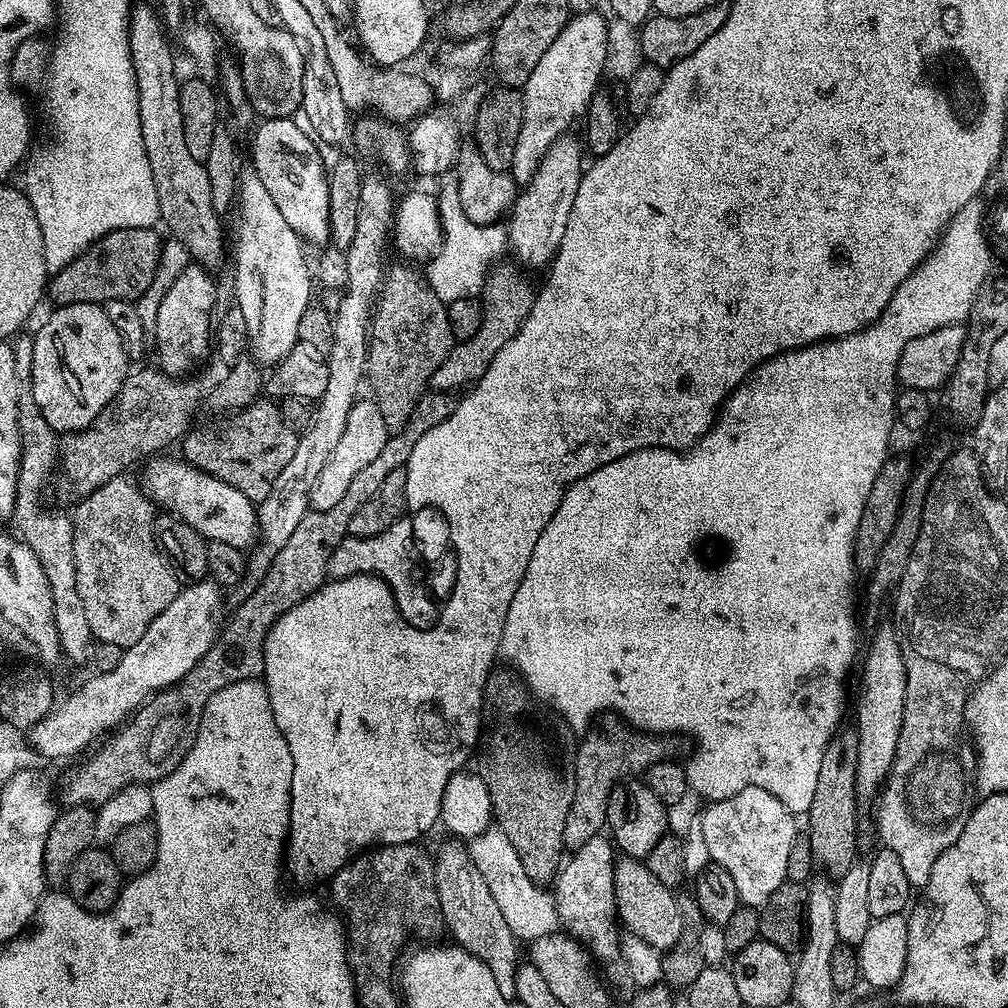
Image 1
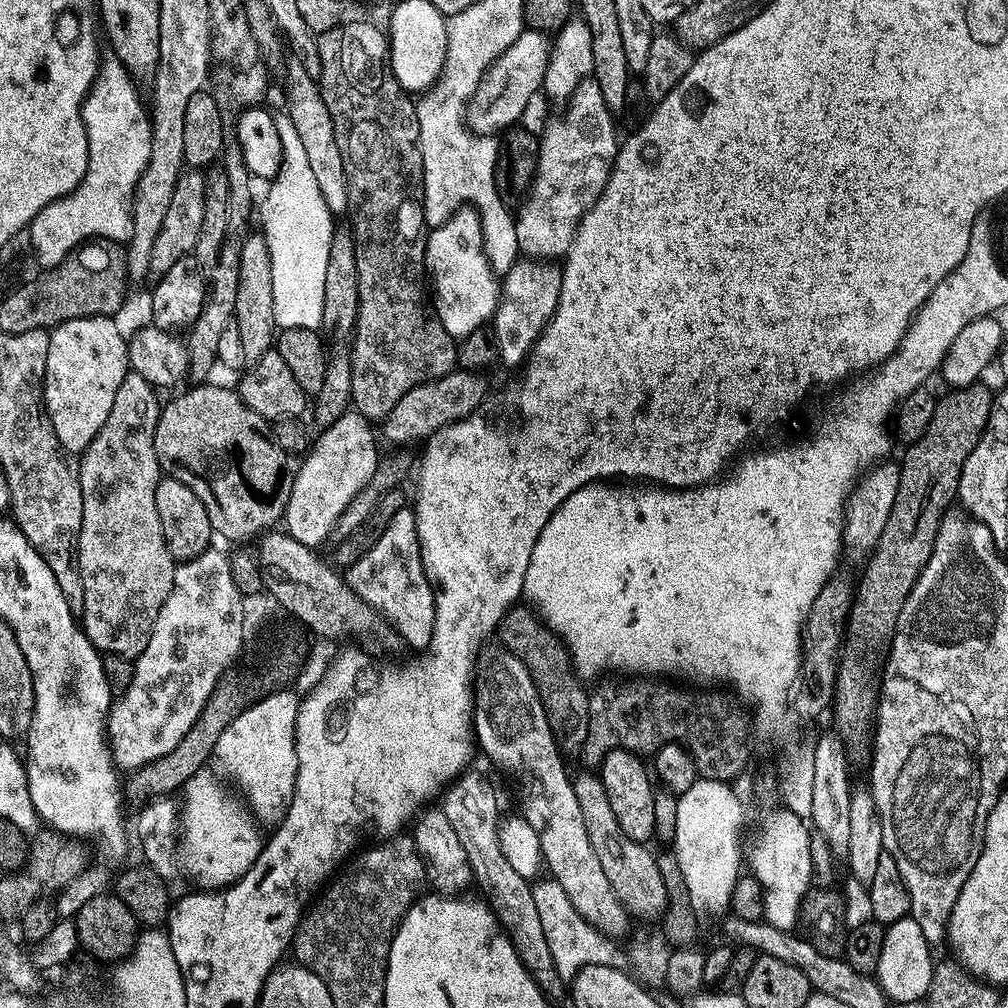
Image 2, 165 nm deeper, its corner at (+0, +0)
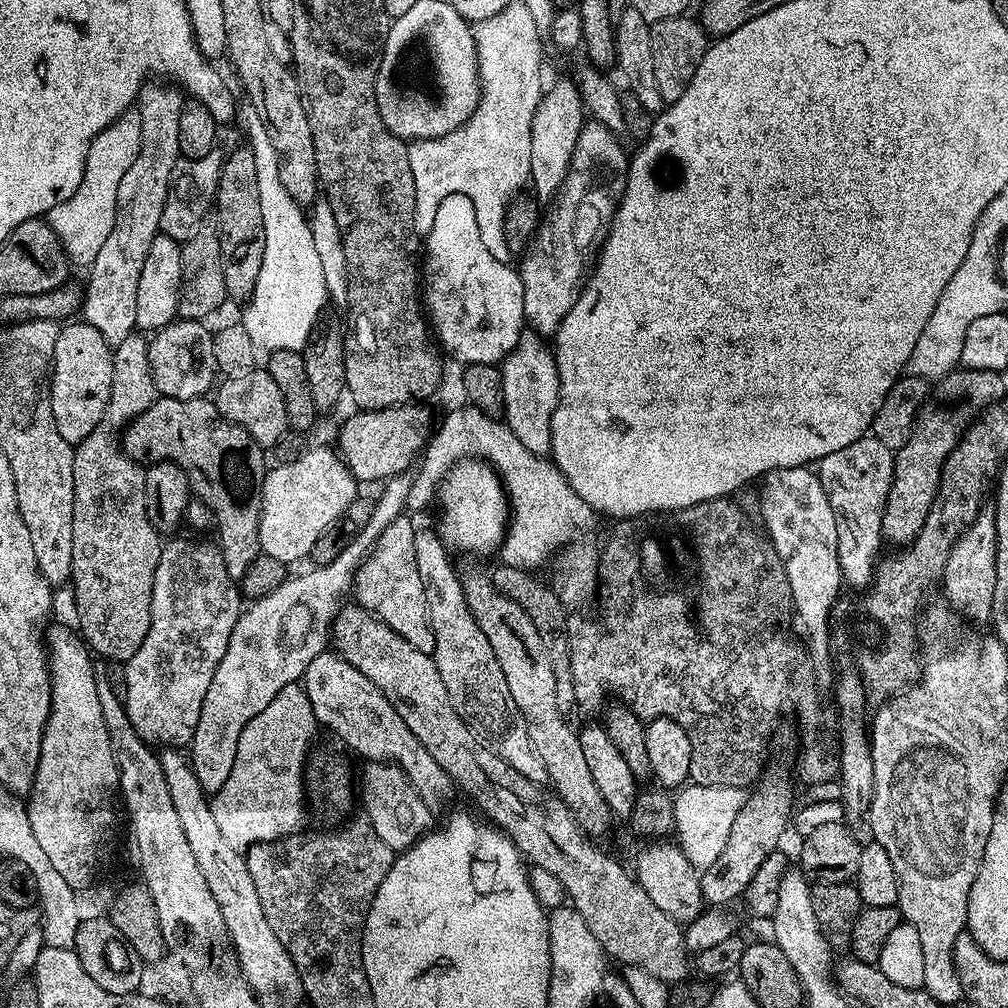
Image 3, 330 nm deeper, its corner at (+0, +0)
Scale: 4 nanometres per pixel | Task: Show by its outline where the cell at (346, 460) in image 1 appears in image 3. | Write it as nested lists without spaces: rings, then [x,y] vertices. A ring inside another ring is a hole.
[[[309,447],[294,462],[277,463],[276,468],[269,467],[264,474],[264,484],[260,487],[260,525],[258,538],[260,552],[270,558],[278,558],[285,566],[292,566],[295,560],[311,557],[314,542],[335,525],[344,515],[344,511],[354,502],[358,495],[358,481],[348,465],[340,459],[335,451],[328,448]]]

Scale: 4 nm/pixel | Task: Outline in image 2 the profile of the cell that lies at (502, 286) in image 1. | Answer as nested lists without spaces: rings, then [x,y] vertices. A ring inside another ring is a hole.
[[[453,370],[437,380],[427,380],[425,384],[420,384],[414,390],[410,390],[410,394],[402,394],[402,402],[398,402],[398,406],[394,406],[392,413],[383,421],[382,427],[385,434],[396,443],[393,445],[406,446],[410,440],[427,441],[428,437],[433,436],[440,428],[466,419],[483,405],[489,395],[488,380],[484,376],[486,376],[485,373],[480,370]]]

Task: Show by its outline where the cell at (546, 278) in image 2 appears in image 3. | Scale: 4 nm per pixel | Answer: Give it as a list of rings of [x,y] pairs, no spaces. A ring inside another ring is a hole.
[[[525,330],[507,359],[502,362],[502,394],[504,395],[503,419],[508,428],[530,450],[530,454],[547,457],[552,451],[550,422],[556,403],[560,401],[560,369],[553,349],[548,348],[537,332]]]

